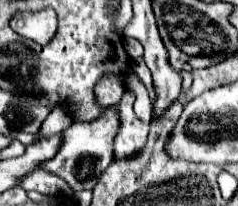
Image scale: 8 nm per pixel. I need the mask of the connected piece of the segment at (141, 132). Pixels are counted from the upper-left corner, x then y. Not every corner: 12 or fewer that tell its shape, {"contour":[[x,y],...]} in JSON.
{"contour":[[135,95],[119,101],[121,127],[115,159],[131,157],[145,145],[149,123],[133,113]]}

